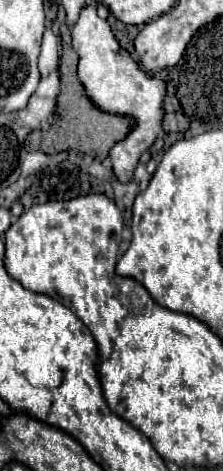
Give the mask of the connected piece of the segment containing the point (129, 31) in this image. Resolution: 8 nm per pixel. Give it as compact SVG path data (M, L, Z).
M110 16L109 25L111 25L111 29L113 29L113 35L117 37L117 41L125 47L125 49L133 49L133 39L135 39L135 35L137 35L137 27L135 25L125 25L125 23L121 23L121 21L117 21L113 16Z

